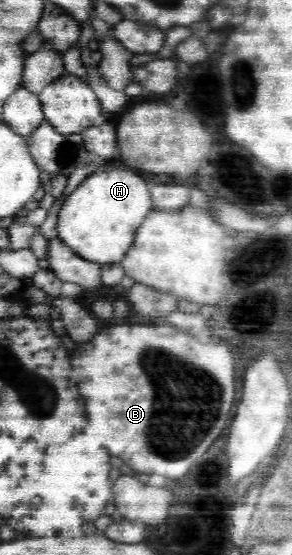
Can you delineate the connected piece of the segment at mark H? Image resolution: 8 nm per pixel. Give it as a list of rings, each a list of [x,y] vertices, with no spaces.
[[[125,166],[107,171],[99,167],[64,199],[58,213],[58,237],[70,250],[101,266],[120,264],[137,229],[154,209],[147,182],[135,172]]]

